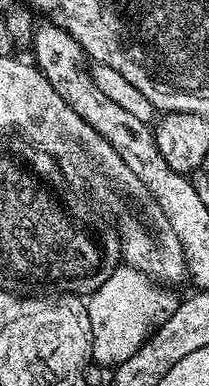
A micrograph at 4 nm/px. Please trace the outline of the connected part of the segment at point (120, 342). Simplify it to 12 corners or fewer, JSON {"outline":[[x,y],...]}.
{"outline":[[129,264],[86,299],[91,356],[114,368],[177,298]]}

